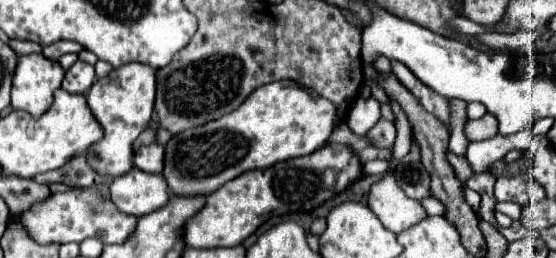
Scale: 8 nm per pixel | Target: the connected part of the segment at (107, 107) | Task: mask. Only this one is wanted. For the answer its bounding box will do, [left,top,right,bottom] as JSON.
[87,63,155,177]

